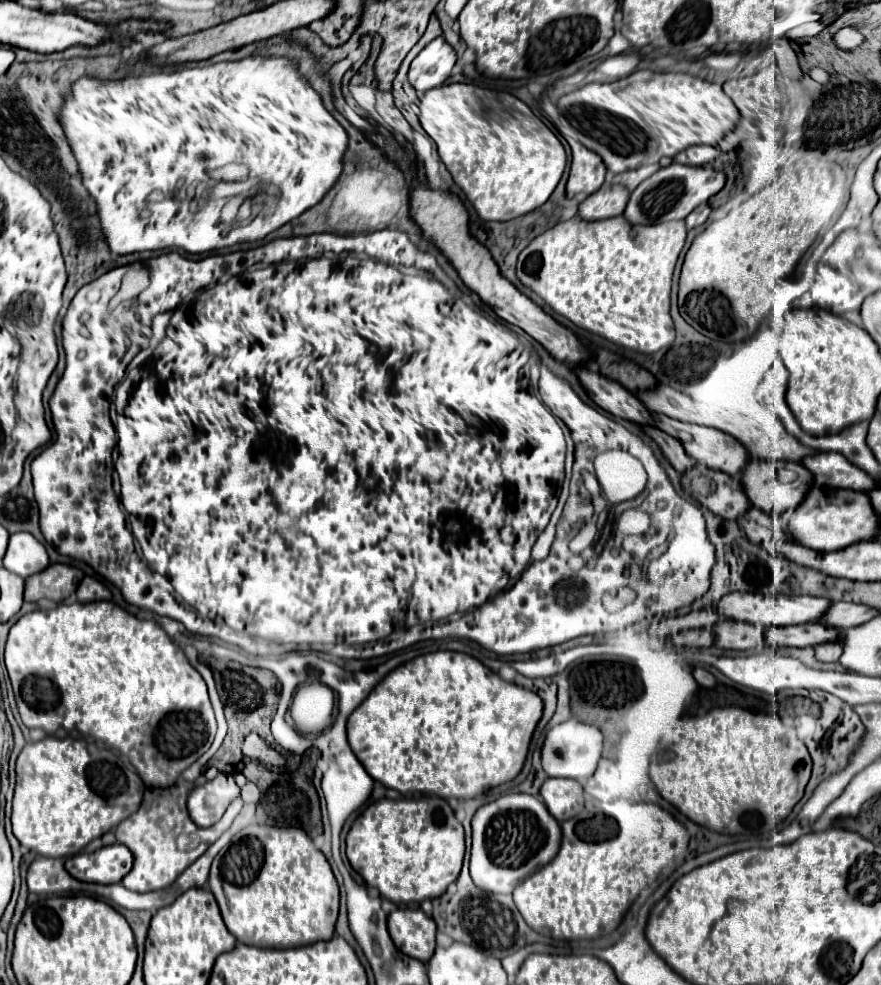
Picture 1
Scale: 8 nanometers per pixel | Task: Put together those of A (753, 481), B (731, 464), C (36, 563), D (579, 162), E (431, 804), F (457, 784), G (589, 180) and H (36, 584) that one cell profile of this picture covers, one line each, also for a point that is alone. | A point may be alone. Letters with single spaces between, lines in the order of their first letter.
A
B
C
D G
E
F
H

